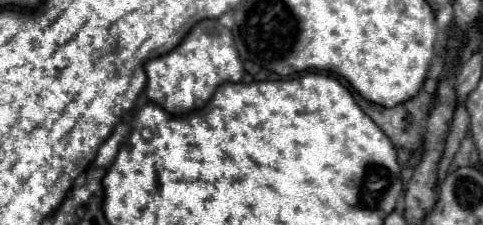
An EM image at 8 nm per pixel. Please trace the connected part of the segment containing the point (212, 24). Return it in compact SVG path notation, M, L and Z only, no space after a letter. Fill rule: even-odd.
M205 19L197 23L173 51L147 61L145 73L147 99L155 105L161 105L171 115L185 115L203 109L221 83L241 81L243 63L233 45L233 35L229 29L215 19Z

